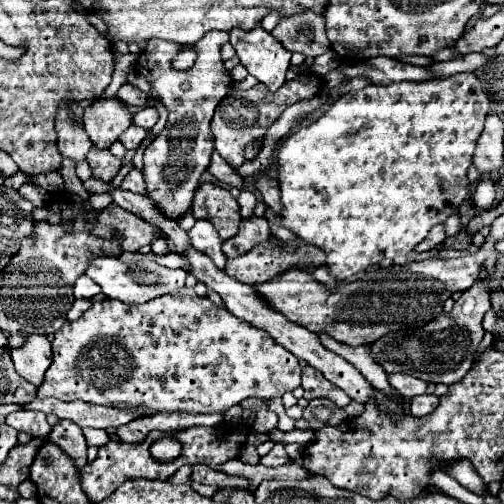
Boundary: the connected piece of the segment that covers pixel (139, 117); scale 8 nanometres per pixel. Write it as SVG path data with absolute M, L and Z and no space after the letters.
M147 106L147 108L139 110L139 112L133 116L133 124L135 124L135 126L141 126L141 128L145 128L145 130L151 130L151 128L155 126L157 118L159 118L157 110L155 110L153 106Z

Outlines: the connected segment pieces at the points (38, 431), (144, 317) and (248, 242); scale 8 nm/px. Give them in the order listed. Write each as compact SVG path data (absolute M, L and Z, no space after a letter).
M19 410L7 414L7 424L13 426L19 432L27 432L35 438L47 438L51 432L51 426L47 424L47 416L43 412L31 412L31 410Z
M181 288L175 292L175 296L165 294L159 298L153 298L145 304L125 304L119 300L105 298L101 302L95 302L79 320L75 322L65 322L59 332L55 332L55 340L51 342L53 346L53 364L45 372L43 384L37 388L37 398L59 398L59 400L85 400L91 404L103 404L103 406L113 406L121 408L125 412L139 412L143 416L153 416L161 412L191 412L191 414L209 414L209 412L225 412L231 406L243 402L249 396L257 396L263 400L271 400L275 396L281 396L285 392L293 392L301 384L301 366L299 360L285 350L281 344L277 344L265 330L255 328L253 324L233 316L225 306L213 304L209 298L201 298L195 294L195 290Z
M247 218L241 222L239 232L223 242L223 252L227 258L235 258L239 254L245 254L247 250L251 250L253 246L257 246L259 242L265 242L271 236L271 228L269 228L269 220L267 218Z

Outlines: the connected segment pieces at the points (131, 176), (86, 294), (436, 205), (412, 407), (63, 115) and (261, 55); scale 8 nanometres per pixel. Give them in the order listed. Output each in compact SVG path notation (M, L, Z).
M133 168L127 176L125 176L125 180L123 180L123 184L121 184L123 188L127 188L127 190L133 190L133 192L141 192L143 194L143 176L141 176L141 172L139 172L139 168Z
M81 276L77 282L75 282L75 298L93 298L97 296L101 290L99 290L99 284L93 282L91 278L87 276Z
M473 72L453 74L449 78L433 78L427 82L397 82L389 86L375 86L369 84L363 90L355 94L343 94L339 96L329 110L309 124L307 128L299 128L291 136L287 136L277 152L277 174L279 174L279 186L281 186L281 198L283 198L283 224L291 228L301 240L319 246L327 254L327 266L335 278L351 278L353 274L365 270L371 264L379 264L383 258L395 258L397 254L407 254L413 250L415 244L419 244L431 226L445 222L445 218L457 210L457 206L467 196L467 168L473 162L473 152L477 146L477 138L483 132L483 122L489 114L489 98L481 88L479 78Z
M421 394L421 396L415 396L415 398L411 398L411 402L409 402L409 414L411 416L427 416L427 414L431 414L433 410L435 410L435 406L437 406L437 402L439 402L439 398L435 396L435 394Z
M83 100L83 102L75 102L75 104L63 104L57 120L55 120L55 128L57 128L57 148L61 158L69 158L75 164L87 158L87 152L91 148L91 140L87 138L87 132L83 130L81 124L81 116L83 116L83 108L89 106L93 100Z
M257 24L253 30L233 28L229 32L229 42L247 72L263 82L269 90L277 90L285 82L291 52L287 52L283 44L261 24Z

